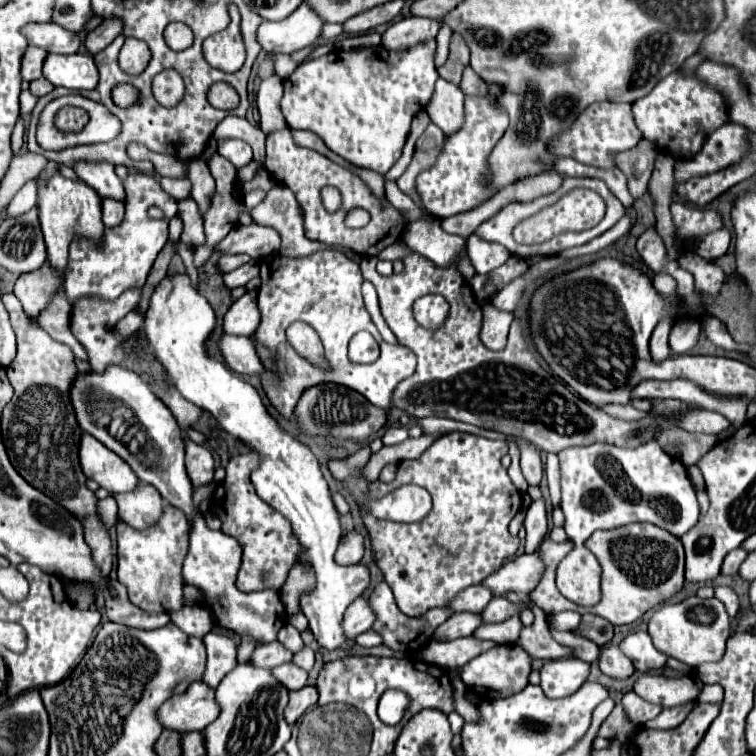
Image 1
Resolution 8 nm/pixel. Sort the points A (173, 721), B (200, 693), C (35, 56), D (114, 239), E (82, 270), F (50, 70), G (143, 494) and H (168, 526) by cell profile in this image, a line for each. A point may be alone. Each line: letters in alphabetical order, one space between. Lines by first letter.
A B
C
D E
F
G
H

